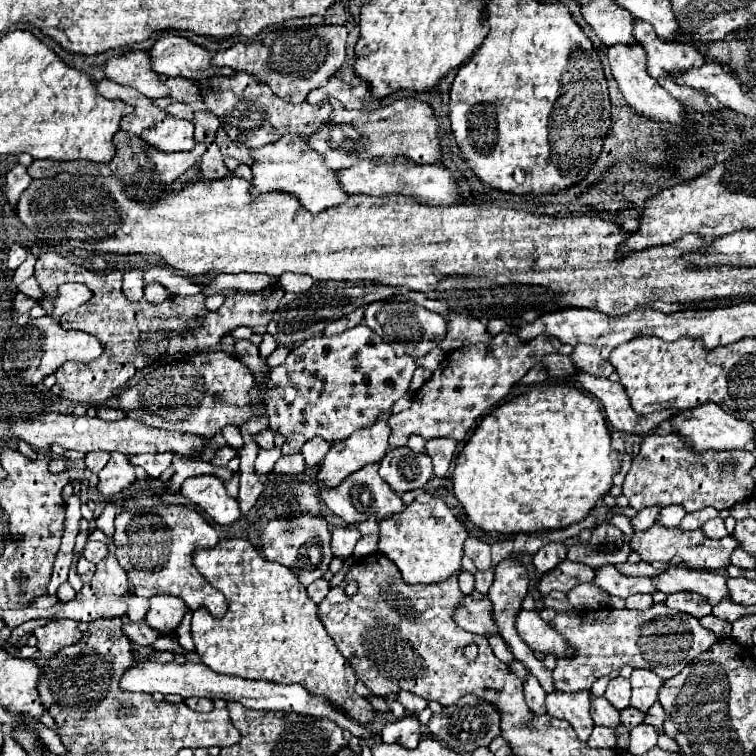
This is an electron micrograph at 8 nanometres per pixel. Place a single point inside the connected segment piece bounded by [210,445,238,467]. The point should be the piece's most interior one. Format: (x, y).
(222, 457)

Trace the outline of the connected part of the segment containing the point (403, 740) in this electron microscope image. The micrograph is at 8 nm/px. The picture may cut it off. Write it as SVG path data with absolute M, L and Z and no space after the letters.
M415 715L387 723L381 731L381 739L383 743L399 743L405 749L415 749L421 739L421 723Z

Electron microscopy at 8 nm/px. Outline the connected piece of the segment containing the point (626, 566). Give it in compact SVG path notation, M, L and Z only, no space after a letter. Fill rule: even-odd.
M639 561L639 563L623 563L617 567L623 575L629 575L629 577L654 577L661 574L657 569L651 567L651 563L647 561Z

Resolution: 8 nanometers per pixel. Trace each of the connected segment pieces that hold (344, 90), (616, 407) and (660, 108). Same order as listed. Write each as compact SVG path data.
M332 77L325 86L313 89L305 101L319 103L321 99L329 96L347 104L351 100L351 86L338 77Z
M575 373L573 379L579 381L585 391L589 391L593 397L597 397L603 403L603 407L607 411L607 419L617 431L649 433L661 421L667 421L677 413L677 411L655 411L647 417L637 415L635 411L631 411L627 393L621 387L621 383L613 383L609 379L593 377L593 375L587 375L587 373Z
M633 43L633 45L615 45L615 47L609 47L609 65L611 65L611 71L613 71L613 77L627 101L627 105L631 109L635 109L639 115L645 115L649 119L655 119L655 121L665 121L673 127L683 127L685 125L685 119L687 115L683 113L683 107L677 99L673 99L659 83L657 79L653 79L649 73L647 73L647 67L645 67L645 51L639 43Z

